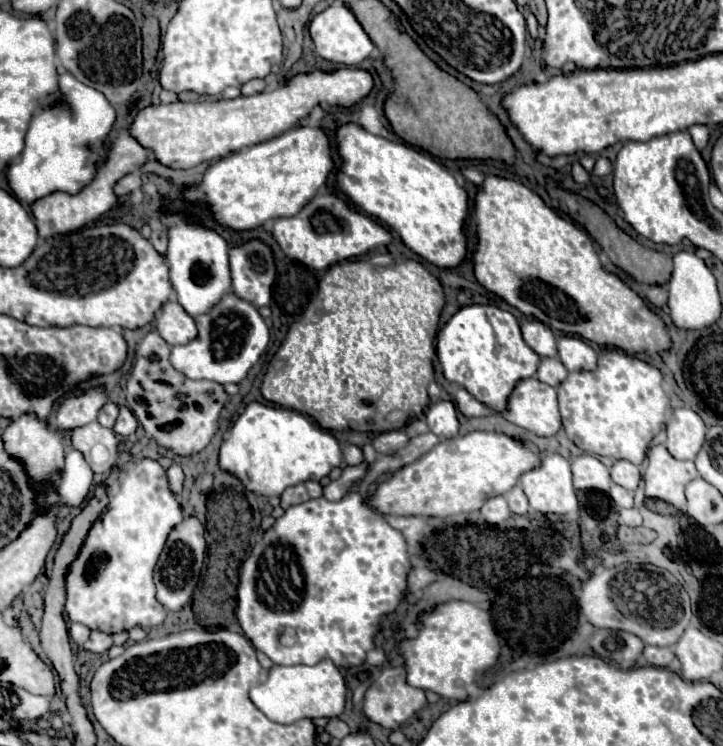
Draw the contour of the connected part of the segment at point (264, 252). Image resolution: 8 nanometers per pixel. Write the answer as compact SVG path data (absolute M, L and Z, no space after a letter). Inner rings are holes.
M249 239L229 251L233 291L255 307L269 305L275 281L273 249L261 239Z

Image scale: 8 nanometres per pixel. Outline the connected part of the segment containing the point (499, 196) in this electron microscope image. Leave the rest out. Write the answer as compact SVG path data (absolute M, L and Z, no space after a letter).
M487 177L475 197L475 225L477 249L473 253L473 265L477 281L523 315L535 317L551 329L577 335L599 345L613 345L633 355L645 353L649 357L657 357L673 347L669 327L663 319L653 313L629 285L603 269L591 237L575 223L549 209L543 199L525 185L511 179Z

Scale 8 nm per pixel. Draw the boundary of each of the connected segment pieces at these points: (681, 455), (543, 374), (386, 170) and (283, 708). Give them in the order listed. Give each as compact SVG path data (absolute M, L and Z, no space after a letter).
M677 407L677 409L673 409L671 419L667 421L665 433L667 433L667 439L665 439L667 451L675 459L693 461L697 451L703 445L705 423L699 417L699 413L695 413L693 409Z
M543 357L535 377L551 387L557 387L567 377L567 369L563 369L563 363L557 357Z
M355 123L339 127L337 141L343 159L343 171L339 173L339 187L359 209L381 219L385 225L389 225L393 231L399 233L399 237L411 251L415 251L417 255L421 255L423 259L427 259L437 267L453 269L465 261L469 249L463 225L469 215L469 195L463 187L457 185L455 177L448 169L428 154L413 149L411 145L371 135L369 131L365 131L361 125Z
M323 659L313 667L307 665L293 665L293 667L281 667L273 665L269 671L269 679L263 685L257 685L251 689L251 701L275 723L289 725L303 717L319 719L319 717L339 717L345 707L345 679L335 667L331 659Z

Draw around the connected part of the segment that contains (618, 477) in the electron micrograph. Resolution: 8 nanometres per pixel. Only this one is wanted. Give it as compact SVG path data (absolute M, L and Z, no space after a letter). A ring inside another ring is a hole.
M615 461L611 467L611 479L625 489L637 489L641 483L641 473L637 465L629 461Z

